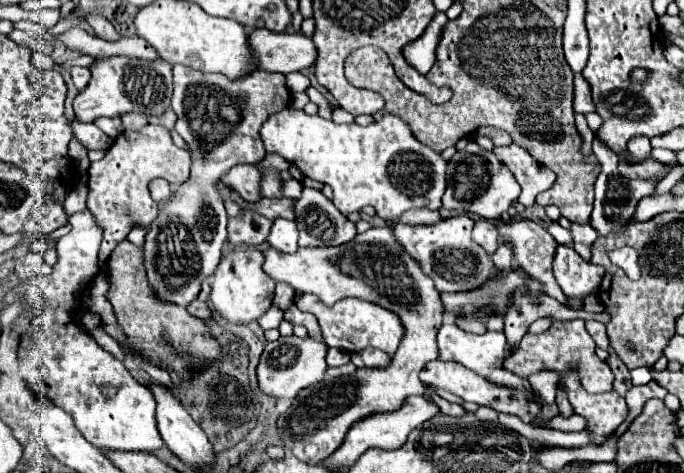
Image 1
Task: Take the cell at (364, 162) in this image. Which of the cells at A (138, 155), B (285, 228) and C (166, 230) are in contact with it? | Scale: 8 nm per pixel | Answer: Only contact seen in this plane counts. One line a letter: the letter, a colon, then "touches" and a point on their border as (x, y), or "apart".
A: apart
B: apart
C: touches (262, 125)

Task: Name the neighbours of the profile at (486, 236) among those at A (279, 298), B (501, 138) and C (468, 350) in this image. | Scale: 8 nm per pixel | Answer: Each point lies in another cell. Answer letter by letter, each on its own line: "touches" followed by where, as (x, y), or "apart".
A: apart
B: apart
C: apart

